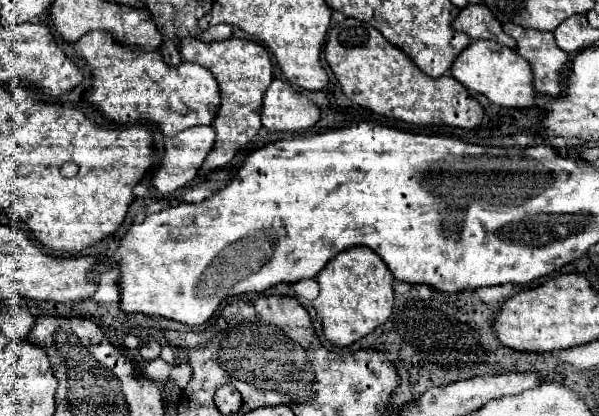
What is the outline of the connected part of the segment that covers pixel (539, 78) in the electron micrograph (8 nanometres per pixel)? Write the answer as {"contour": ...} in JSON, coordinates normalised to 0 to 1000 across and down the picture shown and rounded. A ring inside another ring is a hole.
{"contour":[[[845,55],[841,75],[865,99],[865,132],[885,147],[891,175],[891,214],[918,233],[932,233],[935,209],[935,166],[948,147],[948,132],[928,108],[922,79],[875,70],[858,55]]]}

